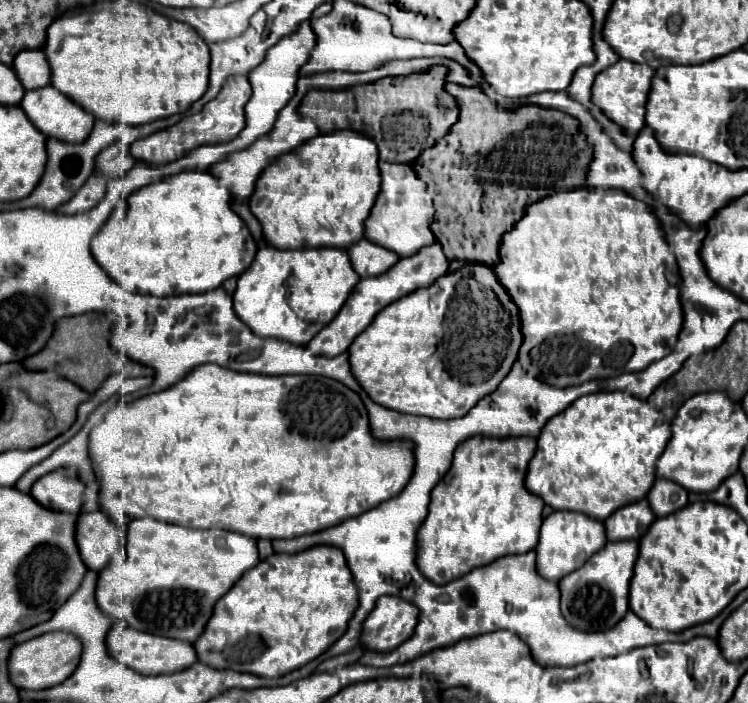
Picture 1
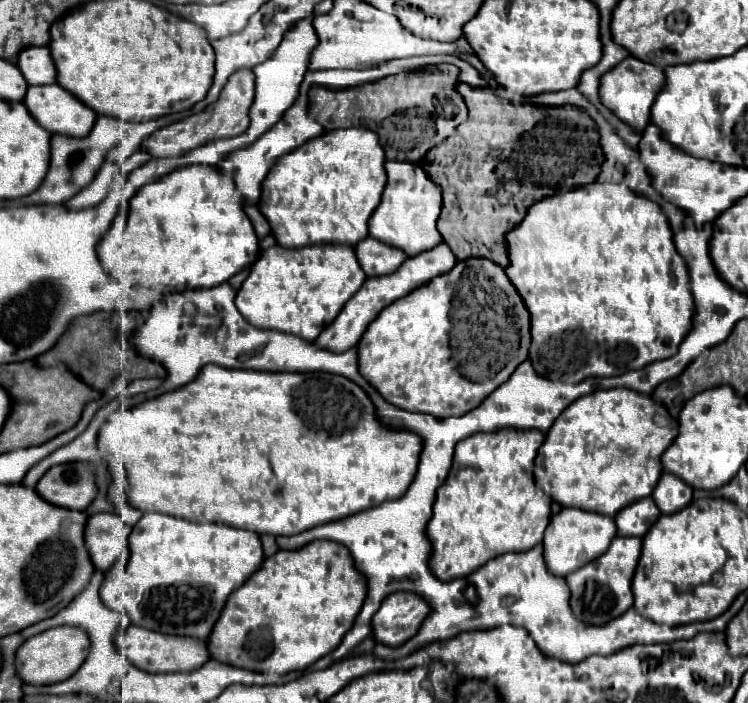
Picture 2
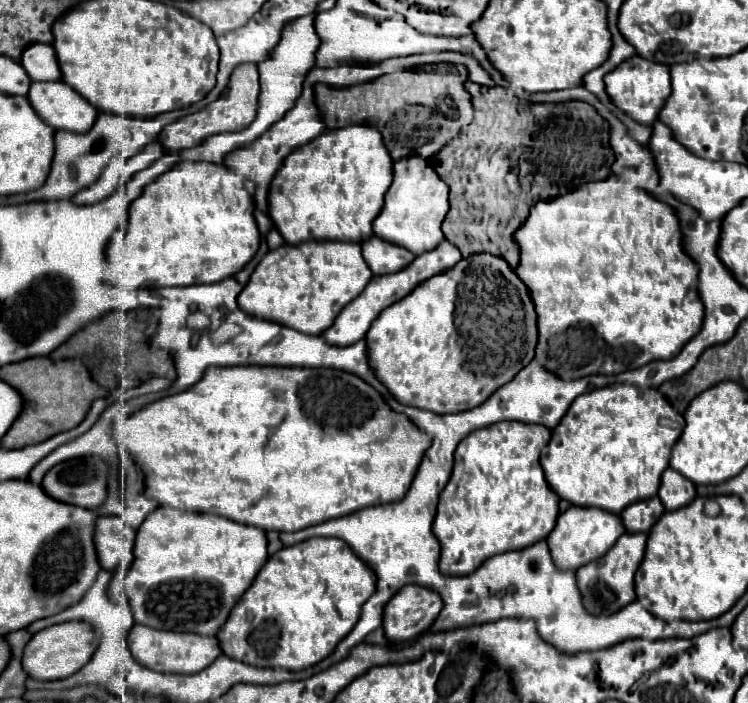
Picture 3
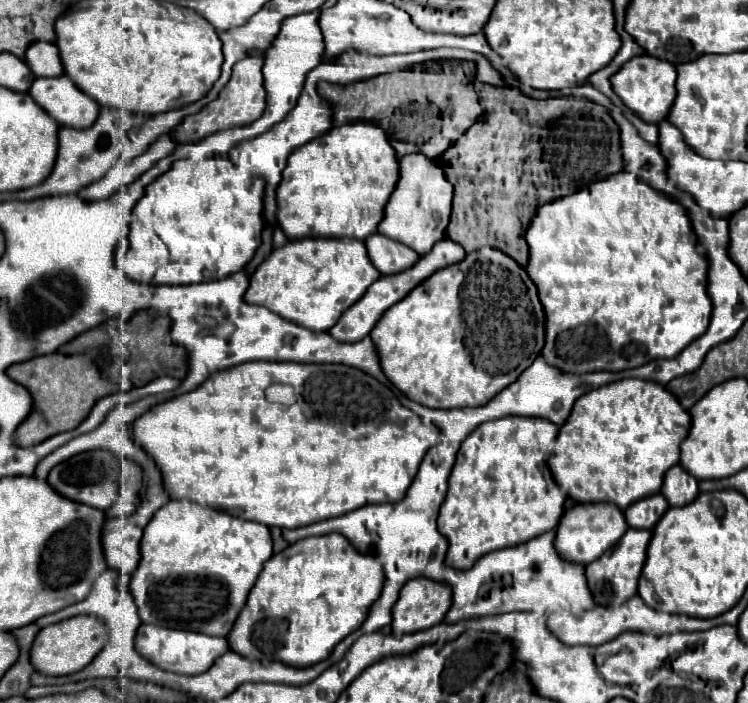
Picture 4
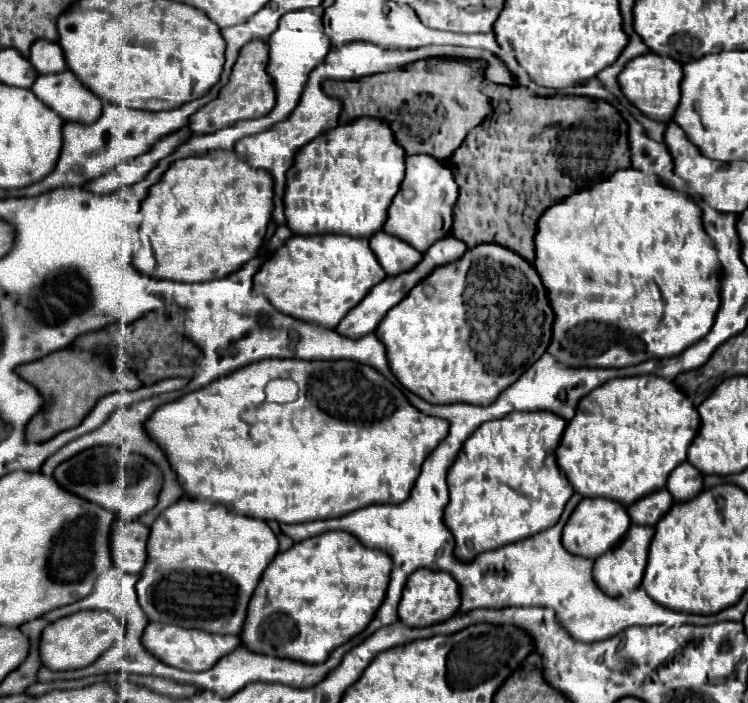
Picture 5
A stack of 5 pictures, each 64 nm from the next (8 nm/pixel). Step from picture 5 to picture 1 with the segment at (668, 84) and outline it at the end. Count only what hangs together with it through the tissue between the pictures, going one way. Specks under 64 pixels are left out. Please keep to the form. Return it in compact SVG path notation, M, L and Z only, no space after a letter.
M618 60L616 64L600 72L594 80L592 102L604 112L606 118L618 124L626 136L636 136L644 126L644 104L646 104L646 94L650 88L652 72L654 70L650 66L634 64L628 60Z

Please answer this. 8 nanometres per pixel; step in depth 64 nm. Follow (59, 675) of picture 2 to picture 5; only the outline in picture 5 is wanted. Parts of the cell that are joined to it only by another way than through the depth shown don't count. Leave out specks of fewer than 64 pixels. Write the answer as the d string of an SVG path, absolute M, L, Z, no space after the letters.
M98 610L76 612L44 628L42 640L40 640L40 662L42 666L56 670L56 672L84 668L92 664L102 652L106 652L114 644L114 640L120 638L122 634L124 634L122 620L116 620L116 616L108 612L98 612Z

